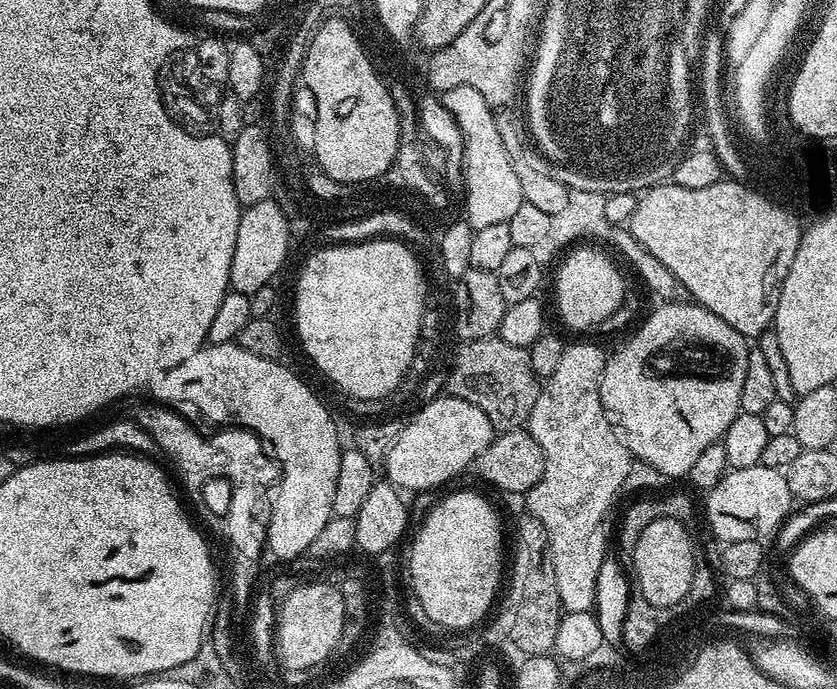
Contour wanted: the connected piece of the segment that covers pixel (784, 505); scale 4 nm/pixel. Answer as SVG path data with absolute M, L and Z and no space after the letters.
M761 463L726 471L706 497L708 524L720 542L763 541L764 536L779 530L780 523L794 507L787 475L779 468L768 468Z

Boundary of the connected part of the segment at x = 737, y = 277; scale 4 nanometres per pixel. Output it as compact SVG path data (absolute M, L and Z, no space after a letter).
M721 178L714 186L702 186L702 190L665 182L647 189L639 197L630 221L634 238L680 279L689 297L701 308L718 314L722 322L734 326L745 338L762 335L775 321L780 291L802 235L802 224L783 208L783 203L775 204L775 199L757 191L728 178Z

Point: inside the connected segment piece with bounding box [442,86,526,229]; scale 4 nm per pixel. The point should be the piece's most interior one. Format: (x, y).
(494, 189)

